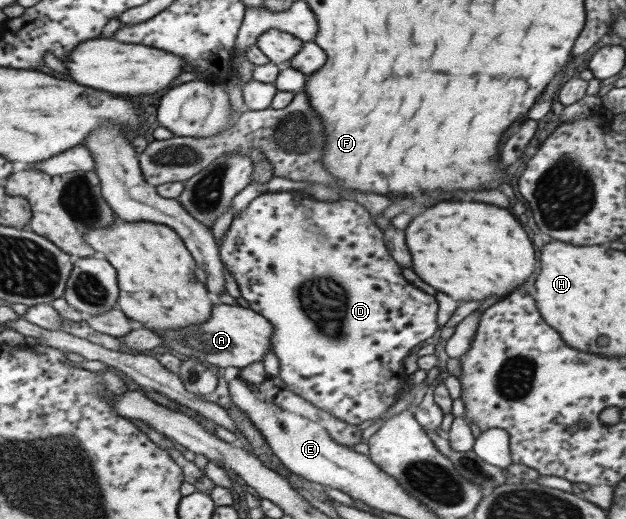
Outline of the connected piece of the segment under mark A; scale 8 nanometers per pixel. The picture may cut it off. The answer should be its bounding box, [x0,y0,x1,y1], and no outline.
[155,304,273,368]

